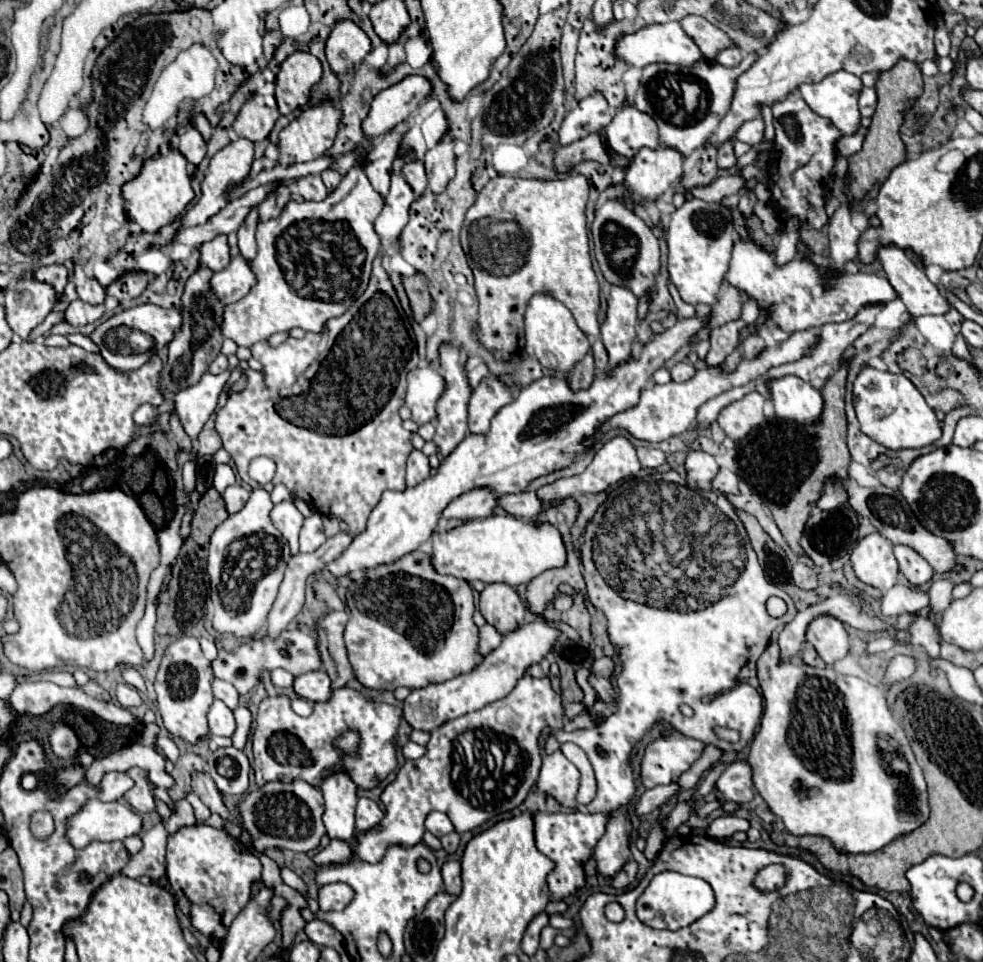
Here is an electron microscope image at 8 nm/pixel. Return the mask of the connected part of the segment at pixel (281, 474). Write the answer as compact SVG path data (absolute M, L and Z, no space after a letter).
M379 252L377 262L373 262L373 274L371 274L369 288L365 290L365 294L361 298L357 298L357 302L353 302L353 305L345 314L341 314L337 318L331 318L319 333L307 332L301 340L289 338L277 348L271 348L267 342L257 342L257 346L251 348L253 358L259 358L259 362L263 364L263 370L259 370L259 372L251 370L251 368L245 370L243 374L247 376L247 386L241 392L231 392L227 404L215 416L215 428L217 428L217 432L219 432L221 440L223 440L223 448L231 454L231 458L233 458L233 462L237 466L237 472L243 478L243 482L247 482L251 488L259 486L255 480L249 478L247 468L249 468L253 458L267 456L267 458L271 458L277 464L277 474L275 474L275 478L269 484L263 486L265 490L271 492L275 484L285 484L291 490L293 498L305 500L309 506L313 506L321 514L345 520L353 534L359 534L361 530L365 530L365 522L367 522L371 510L381 500L381 494L385 490L403 490L405 488L405 460L407 460L409 452L413 450L411 432L403 428L403 420L399 416L399 408L405 404L405 388L407 388L407 384L405 384L407 368L405 366L409 366L409 362L413 362L411 368L417 368L417 364L419 364L415 340L413 340L413 336L409 334L409 330L407 330L407 326L403 322L405 317L391 280L389 280L387 272L381 266L381 252Z

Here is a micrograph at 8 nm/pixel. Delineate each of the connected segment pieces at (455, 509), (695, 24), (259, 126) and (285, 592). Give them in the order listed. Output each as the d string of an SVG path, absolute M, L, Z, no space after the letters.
M471 490L469 494L461 494L441 512L443 520L459 518L459 520L475 520L487 518L497 506L497 494L493 490Z
M685 16L681 20L681 26L687 32L687 36L693 38L693 42L697 44L701 54L709 60L713 60L719 50L733 46L733 42L729 40L729 36L725 32L721 32L717 26L713 26L711 22L707 22L701 16Z
M253 94L247 100L247 106L249 106L249 112L245 114L245 120L249 120L249 124L243 124L243 106L241 106L241 110L233 122L233 130L241 138L259 142L269 136L275 120L279 118L279 110L277 110L275 102L271 102L271 106L267 106L265 98L259 94Z
M347 530L347 532L339 532L335 534L333 538L327 538L327 542L323 546L319 546L313 554L297 554L289 560L289 566L285 570L285 580L281 582L281 588L279 588L279 596L269 612L269 618L267 618L267 632L273 634L273 638L277 638L277 634L281 634L281 630L287 628L287 624L299 614L301 606L303 606L303 600L305 600L305 586L307 586L307 578L319 570L325 568L325 562L331 562L333 558L337 558L337 554L341 554L349 542L353 540L353 534Z

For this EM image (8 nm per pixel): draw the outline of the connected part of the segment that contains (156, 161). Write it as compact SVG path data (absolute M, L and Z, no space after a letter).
M169 148L167 154L157 152L155 156L143 160L141 172L121 186L121 194L127 204L127 214L143 230L157 232L161 226L173 222L185 210L185 206L193 200L195 194L191 190L191 180L185 166L187 166L185 156L179 150Z

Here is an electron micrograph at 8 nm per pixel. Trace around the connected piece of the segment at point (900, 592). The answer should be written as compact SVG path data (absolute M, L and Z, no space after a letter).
M893 586L881 600L883 616L899 616L905 612L917 612L929 604L929 594L915 586Z

